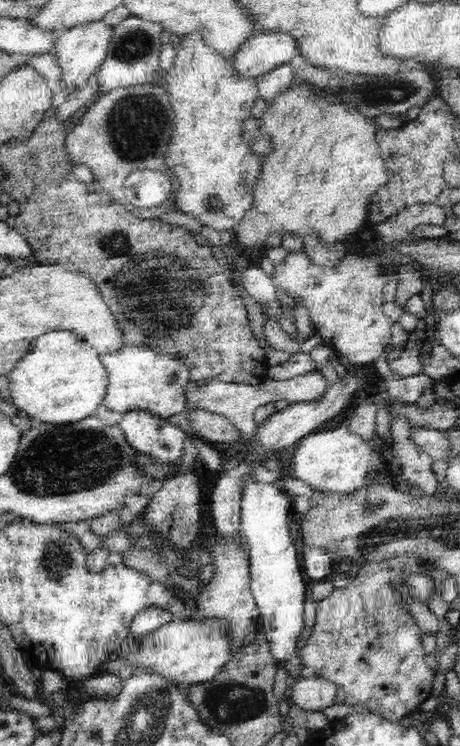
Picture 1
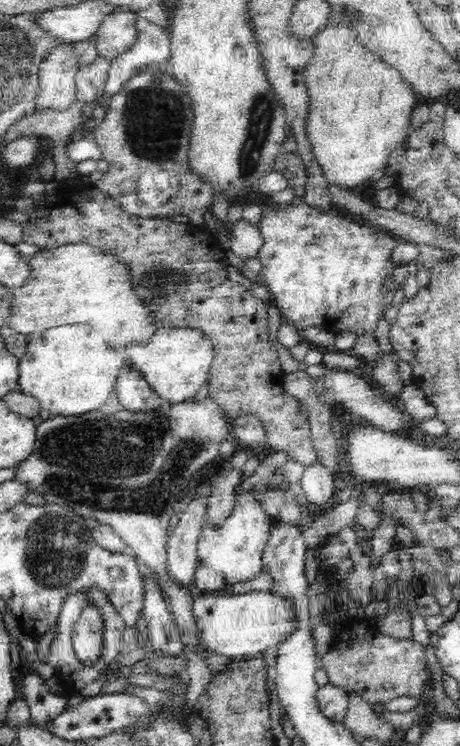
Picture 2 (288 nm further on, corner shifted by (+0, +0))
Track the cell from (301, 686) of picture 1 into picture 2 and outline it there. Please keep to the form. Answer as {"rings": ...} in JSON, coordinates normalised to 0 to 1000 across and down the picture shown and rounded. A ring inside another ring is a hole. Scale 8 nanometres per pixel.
{"rings":[[[709,917],[687,925],[687,944],[713,965],[722,965],[726,971],[743,971],[761,946],[761,930],[748,922]]]}

